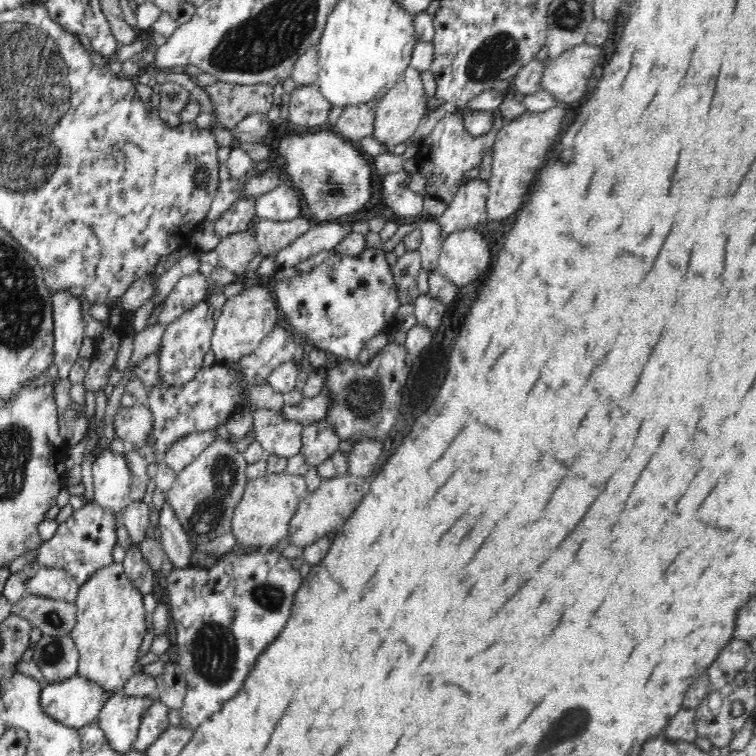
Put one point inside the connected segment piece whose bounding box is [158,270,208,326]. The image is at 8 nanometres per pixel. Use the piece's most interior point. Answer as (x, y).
(190, 290)

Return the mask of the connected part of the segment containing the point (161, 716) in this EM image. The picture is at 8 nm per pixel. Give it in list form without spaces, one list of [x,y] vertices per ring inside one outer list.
[[[156,697],[152,704],[142,713],[141,723],[133,749],[146,752],[147,748],[166,730],[169,708]]]

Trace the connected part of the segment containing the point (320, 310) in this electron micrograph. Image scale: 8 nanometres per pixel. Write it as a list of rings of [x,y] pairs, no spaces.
[[[381,247],[366,248],[357,255],[332,252],[320,266],[310,272],[298,272],[283,280],[270,281],[279,310],[286,316],[289,327],[315,348],[336,354],[339,359],[357,360],[362,348],[370,339],[392,328],[400,299],[391,265]]]

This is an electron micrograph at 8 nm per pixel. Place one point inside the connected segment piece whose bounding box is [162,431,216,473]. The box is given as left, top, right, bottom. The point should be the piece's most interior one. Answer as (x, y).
(185, 450)

